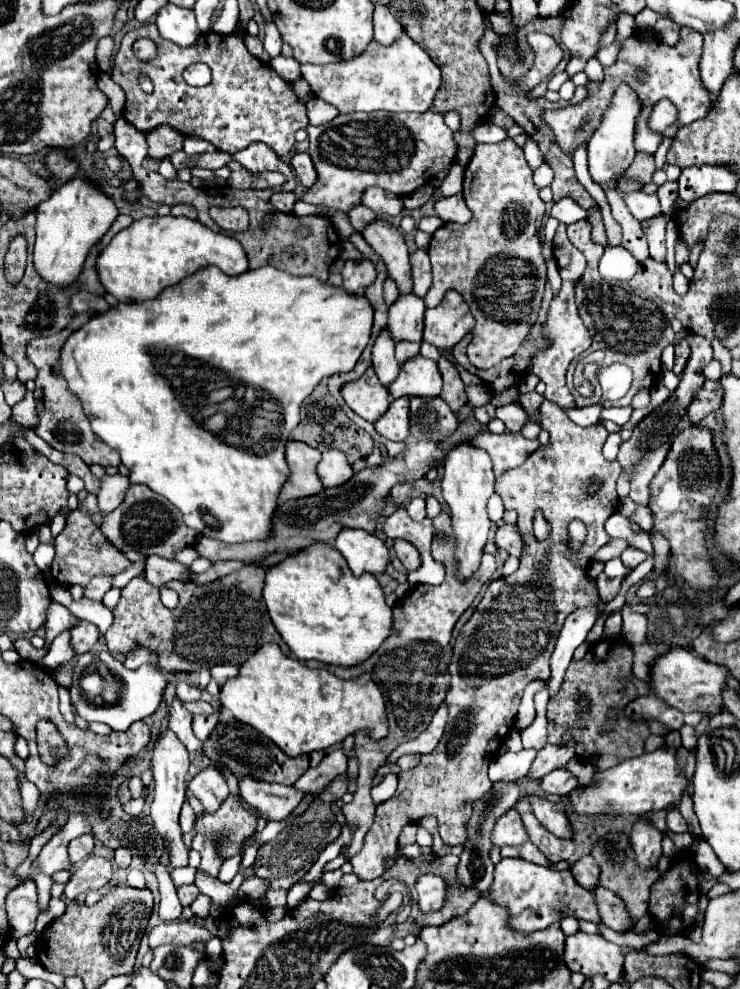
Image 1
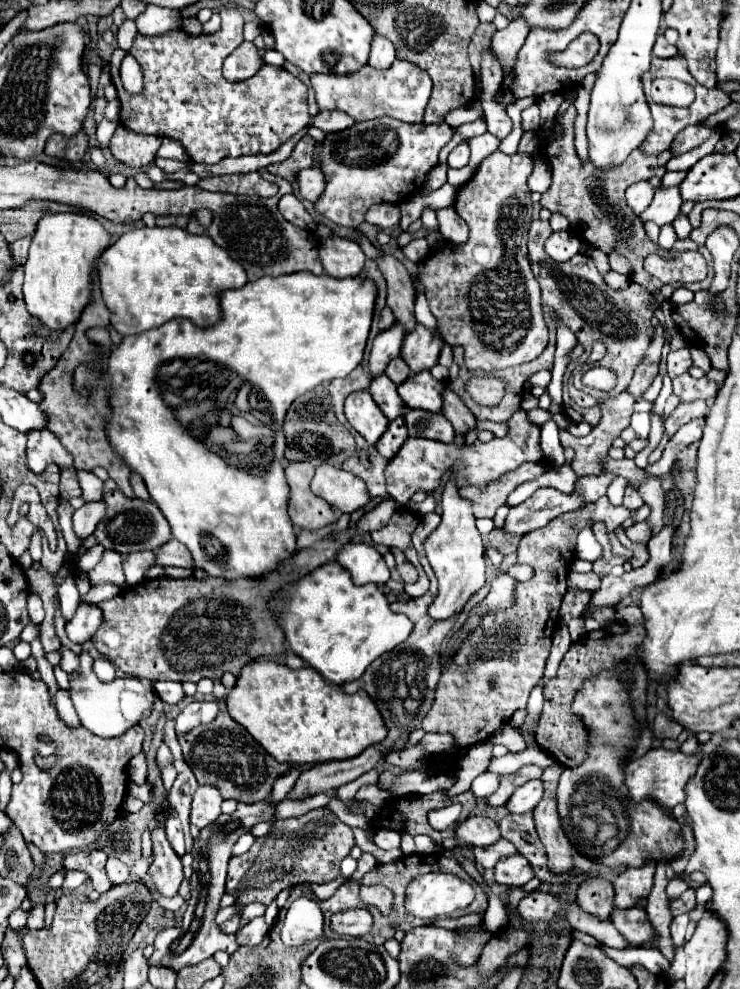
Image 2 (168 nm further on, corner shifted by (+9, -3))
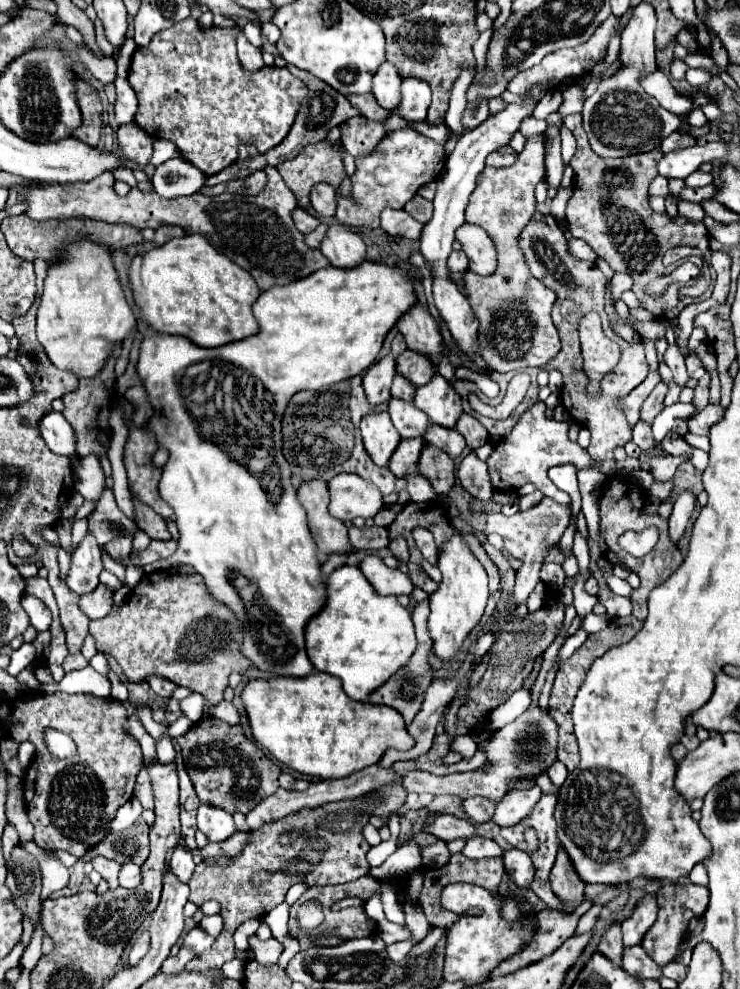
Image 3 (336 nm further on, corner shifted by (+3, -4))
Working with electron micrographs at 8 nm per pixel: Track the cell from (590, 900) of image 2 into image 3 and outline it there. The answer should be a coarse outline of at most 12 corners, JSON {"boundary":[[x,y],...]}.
{"boundary":[[613,923],[599,941],[599,953],[621,965],[621,925]]}

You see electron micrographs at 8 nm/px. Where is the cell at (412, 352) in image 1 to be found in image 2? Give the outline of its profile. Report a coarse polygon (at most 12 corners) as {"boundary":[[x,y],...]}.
{"boundary":[[397,356],[389,362],[385,374],[395,386],[403,384],[411,372]]}

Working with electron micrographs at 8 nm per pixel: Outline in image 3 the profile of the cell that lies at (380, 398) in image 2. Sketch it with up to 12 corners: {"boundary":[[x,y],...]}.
{"boundary":[[391,397],[387,411],[401,437],[423,437],[429,417]]}

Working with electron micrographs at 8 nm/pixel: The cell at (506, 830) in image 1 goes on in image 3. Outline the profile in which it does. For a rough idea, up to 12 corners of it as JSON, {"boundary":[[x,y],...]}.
{"boundary":[[439,815],[427,829],[443,841],[477,835],[467,819]]}

